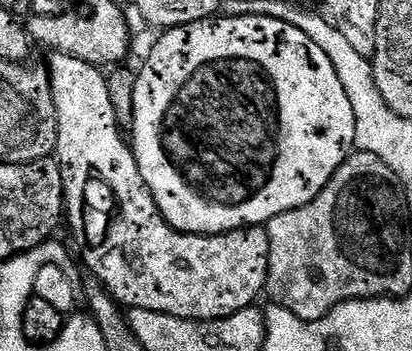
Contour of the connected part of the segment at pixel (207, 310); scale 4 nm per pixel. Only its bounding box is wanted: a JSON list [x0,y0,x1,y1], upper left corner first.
[51,53,271,322]

